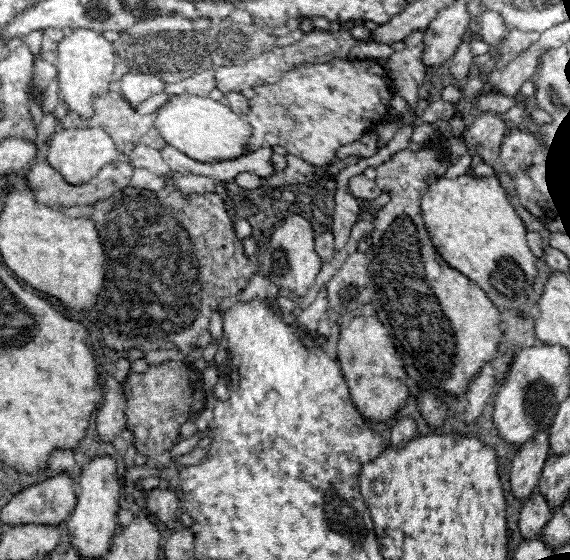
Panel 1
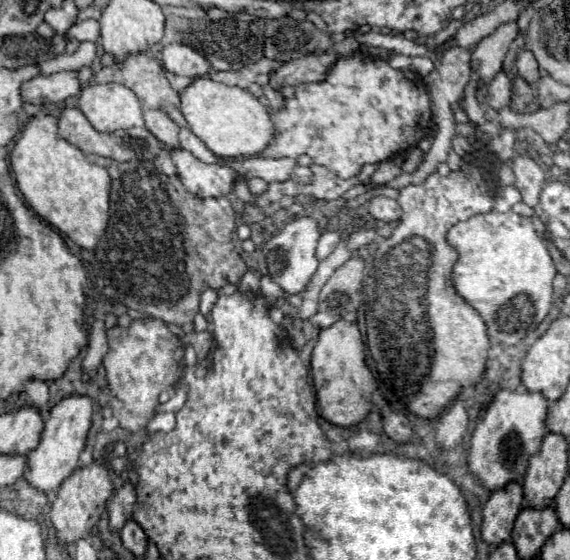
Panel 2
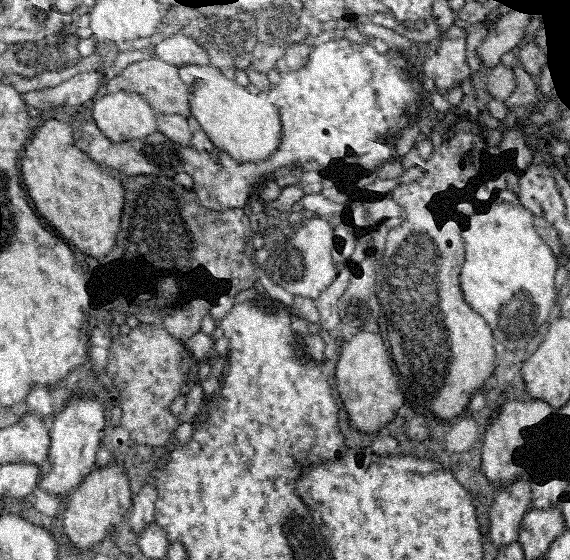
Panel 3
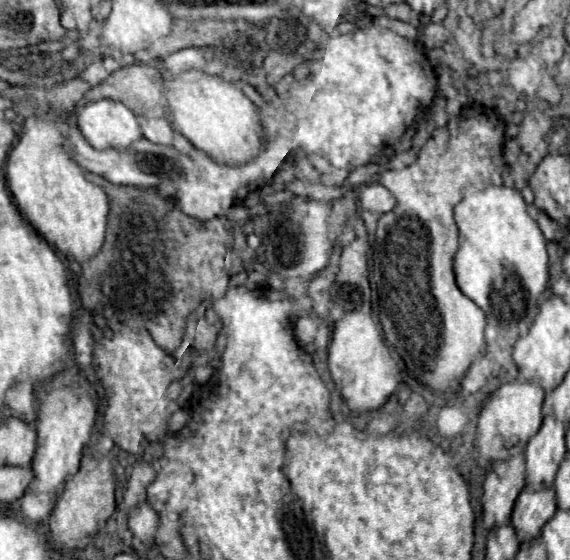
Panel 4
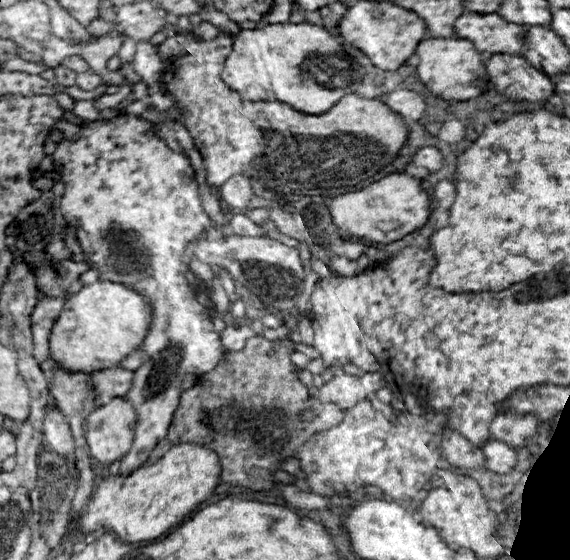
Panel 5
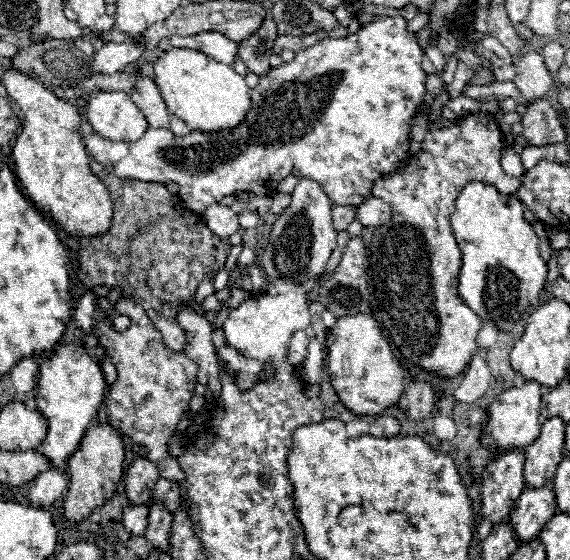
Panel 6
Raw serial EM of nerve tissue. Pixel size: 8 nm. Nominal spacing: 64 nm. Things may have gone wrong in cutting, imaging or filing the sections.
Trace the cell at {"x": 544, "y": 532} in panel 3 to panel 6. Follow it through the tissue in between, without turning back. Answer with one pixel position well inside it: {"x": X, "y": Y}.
{"x": 537, "y": 506}

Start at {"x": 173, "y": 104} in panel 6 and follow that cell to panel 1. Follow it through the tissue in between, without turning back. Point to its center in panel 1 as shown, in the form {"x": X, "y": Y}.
{"x": 204, "y": 128}

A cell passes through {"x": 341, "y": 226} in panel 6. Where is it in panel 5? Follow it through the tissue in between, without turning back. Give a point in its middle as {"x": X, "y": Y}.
{"x": 240, "y": 225}

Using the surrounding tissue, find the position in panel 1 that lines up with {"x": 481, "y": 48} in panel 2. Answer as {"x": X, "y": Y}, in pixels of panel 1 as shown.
{"x": 443, "y": 18}

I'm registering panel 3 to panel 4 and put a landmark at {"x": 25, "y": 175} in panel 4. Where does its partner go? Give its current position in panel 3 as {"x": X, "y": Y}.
{"x": 41, "y": 168}

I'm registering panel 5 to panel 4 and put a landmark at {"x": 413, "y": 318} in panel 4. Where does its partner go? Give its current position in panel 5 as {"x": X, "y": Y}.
{"x": 347, "y": 160}

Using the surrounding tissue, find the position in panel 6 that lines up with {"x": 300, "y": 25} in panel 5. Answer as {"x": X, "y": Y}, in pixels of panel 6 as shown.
{"x": 541, "y": 263}

